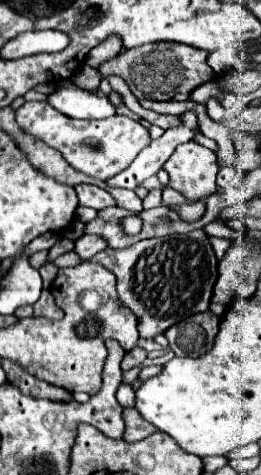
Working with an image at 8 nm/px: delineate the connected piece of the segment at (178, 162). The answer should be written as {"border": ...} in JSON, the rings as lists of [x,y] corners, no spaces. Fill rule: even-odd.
{"border":[[[195,141],[179,145],[163,169],[169,173],[169,187],[189,201],[199,201],[217,191],[217,157]]]}

